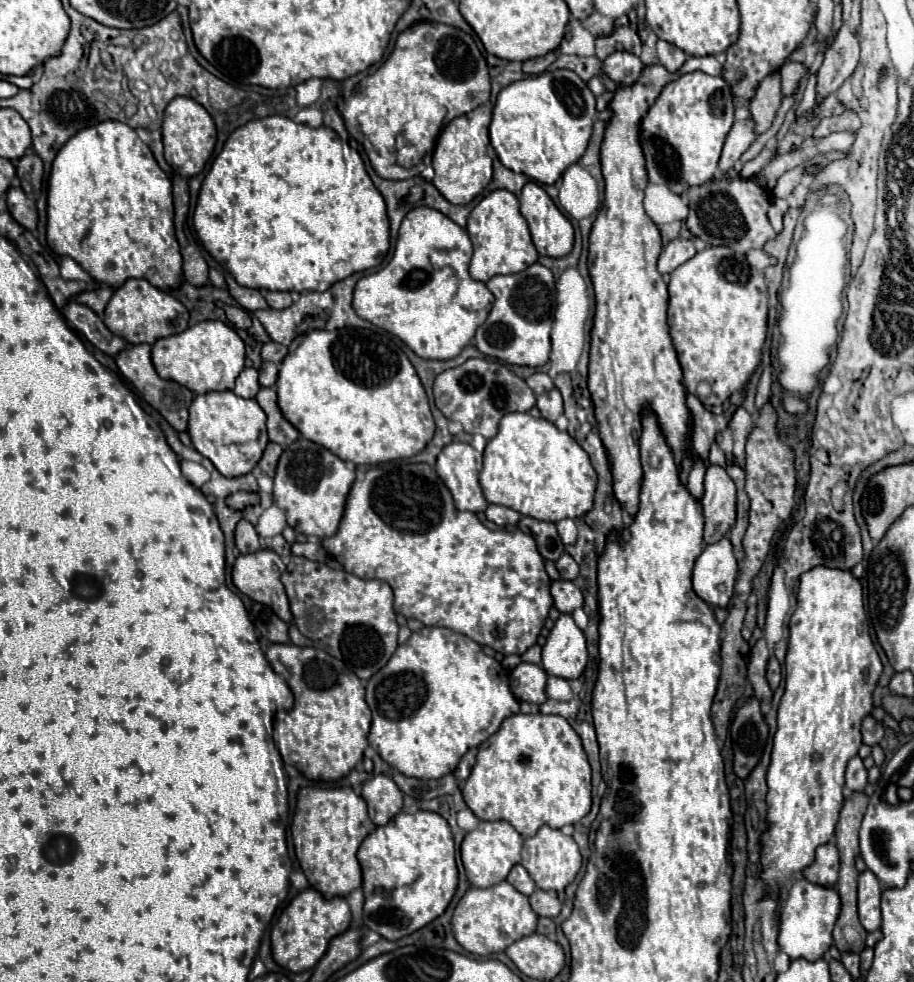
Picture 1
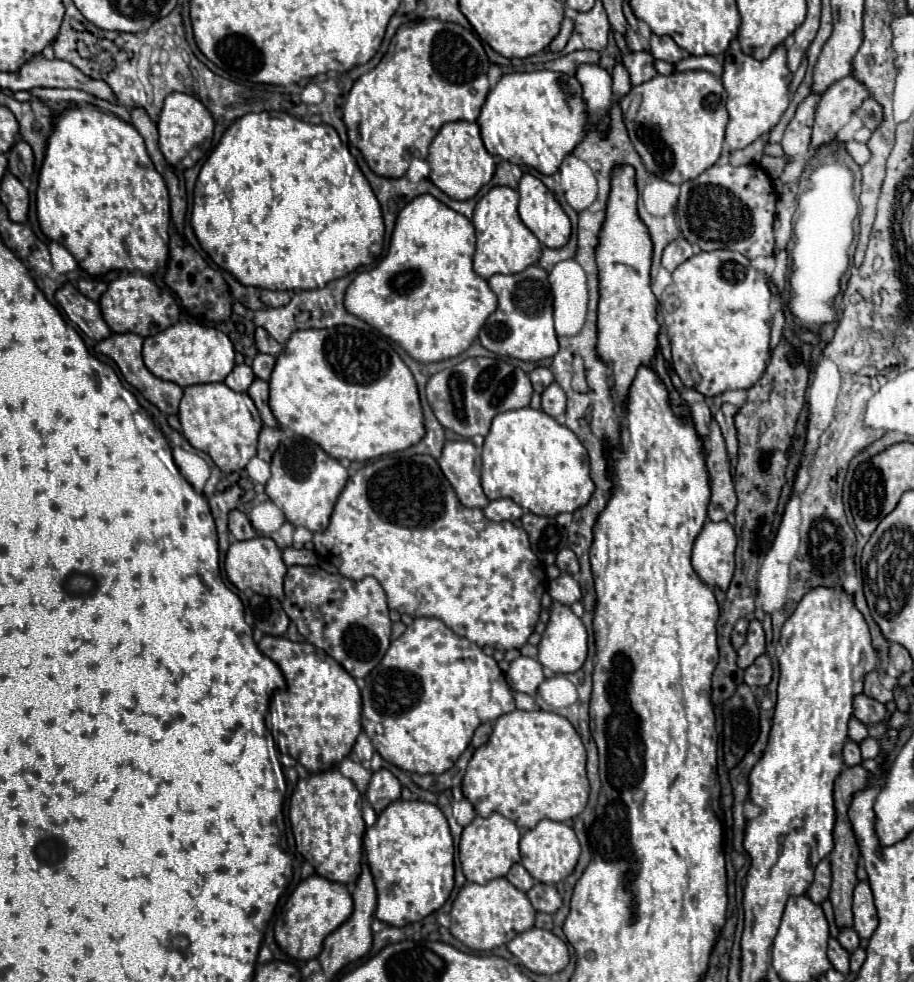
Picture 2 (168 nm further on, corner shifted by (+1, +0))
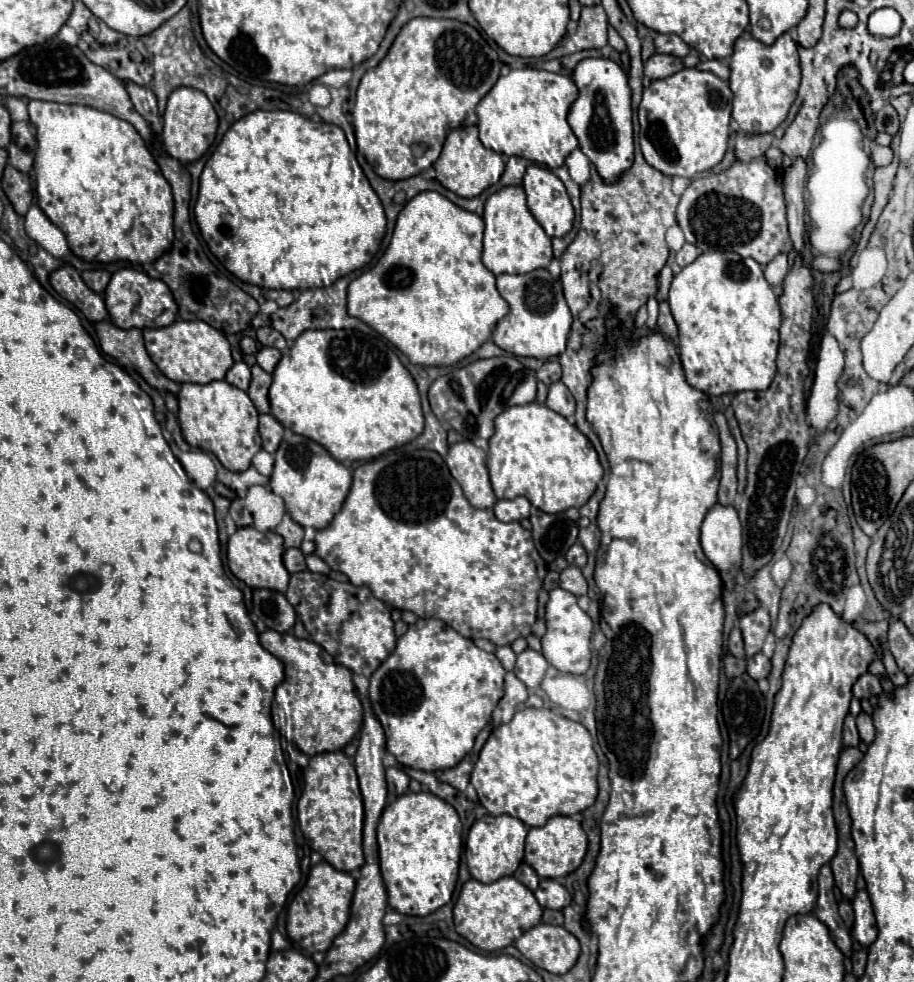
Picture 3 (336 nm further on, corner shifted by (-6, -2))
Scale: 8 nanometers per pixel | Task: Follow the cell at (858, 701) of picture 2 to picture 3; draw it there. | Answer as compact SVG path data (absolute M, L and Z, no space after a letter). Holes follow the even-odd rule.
M866 672L866 674L862 674L856 680L852 692L854 692L854 698L858 698L858 700L872 698L872 696L878 698L878 696L882 696L882 684L880 684L880 680L876 676L872 676L870 672Z

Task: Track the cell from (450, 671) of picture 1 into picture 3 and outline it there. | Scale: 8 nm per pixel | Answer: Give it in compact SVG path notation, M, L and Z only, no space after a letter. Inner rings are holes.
M418 620L398 638L394 652L370 676L370 706L386 734L386 750L402 766L438 772L454 768L472 750L476 734L490 722L492 710L504 696L506 670L494 654L480 650L472 640L456 634L442 620Z

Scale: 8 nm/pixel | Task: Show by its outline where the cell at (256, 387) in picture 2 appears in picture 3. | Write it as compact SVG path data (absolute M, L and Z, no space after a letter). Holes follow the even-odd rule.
M258 364L252 366L252 384L248 388L248 396L252 398L260 414L270 414L270 400L268 400L270 384L272 384L272 376L264 372Z

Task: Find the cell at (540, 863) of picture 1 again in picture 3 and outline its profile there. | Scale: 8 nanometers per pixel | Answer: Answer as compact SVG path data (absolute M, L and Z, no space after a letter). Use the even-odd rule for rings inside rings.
M554 816L540 828L530 828L526 836L526 862L536 870L540 878L560 878L574 872L586 854L586 834L574 818L568 816Z

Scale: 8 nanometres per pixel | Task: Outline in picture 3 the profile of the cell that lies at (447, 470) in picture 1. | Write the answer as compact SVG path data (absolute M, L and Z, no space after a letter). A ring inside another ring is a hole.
M456 442L446 456L452 478L462 486L464 496L474 508L492 508L496 504L494 490L490 486L486 452L472 442Z

